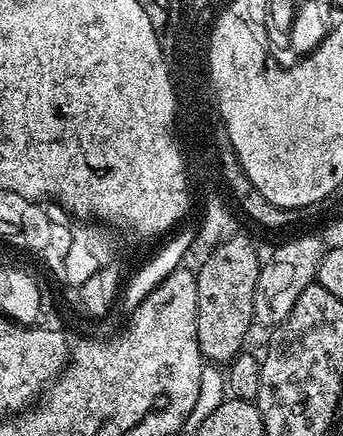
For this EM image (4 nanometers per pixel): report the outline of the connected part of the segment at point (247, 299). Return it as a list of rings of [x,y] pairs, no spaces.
[[[242,234],[218,244],[213,252],[200,261],[201,269],[196,269],[197,313],[195,330],[202,357],[210,365],[228,366],[246,347],[249,327],[254,327],[253,299],[255,286],[261,273],[262,261],[258,259],[258,249]]]

